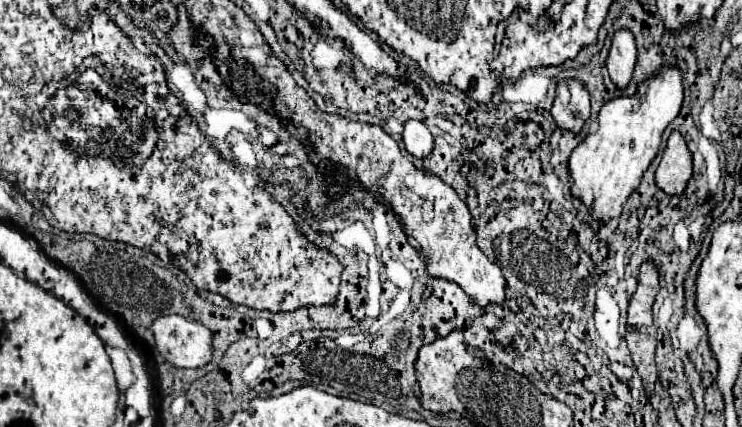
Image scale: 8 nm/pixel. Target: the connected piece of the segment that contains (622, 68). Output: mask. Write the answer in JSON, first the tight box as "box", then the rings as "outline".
{"box":[606,29,636,89],"outline":[[[618,29],[612,37],[610,53],[606,59],[606,67],[610,73],[610,79],[616,87],[624,89],[630,79],[636,65],[636,43],[630,29]]]}

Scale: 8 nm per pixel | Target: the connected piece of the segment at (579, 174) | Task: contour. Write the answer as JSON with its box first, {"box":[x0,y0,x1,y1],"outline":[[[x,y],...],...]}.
{"box":[570,65,684,221],"outline":[[[664,65],[638,83],[632,97],[616,97],[602,105],[598,113],[598,131],[588,133],[570,155],[572,195],[580,197],[592,217],[608,221],[622,213],[622,205],[636,191],[644,171],[660,149],[662,131],[680,113],[684,99],[682,73],[678,67]]]}

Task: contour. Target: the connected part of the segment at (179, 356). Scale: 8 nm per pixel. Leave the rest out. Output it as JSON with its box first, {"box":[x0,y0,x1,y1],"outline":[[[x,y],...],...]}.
{"box":[152,315,212,369],"outline":[[[168,315],[154,321],[152,333],[160,353],[176,367],[202,369],[212,361],[212,331],[200,321]]]}

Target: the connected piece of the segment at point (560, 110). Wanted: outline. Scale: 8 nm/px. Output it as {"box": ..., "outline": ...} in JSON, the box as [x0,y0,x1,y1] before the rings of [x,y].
{"box":[550,79,590,133],"outline":[[[568,79],[566,85],[570,89],[570,101],[562,103],[560,99],[554,99],[550,113],[558,127],[578,133],[590,117],[590,95],[584,83],[578,79]]]}

